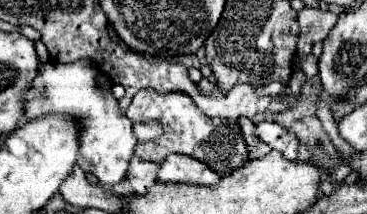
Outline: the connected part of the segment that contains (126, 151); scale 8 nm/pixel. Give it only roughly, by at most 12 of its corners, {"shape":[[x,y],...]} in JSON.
{"shape":[[90,60],[46,62],[22,102],[28,120],[86,122],[78,166],[126,176],[138,140]]}

